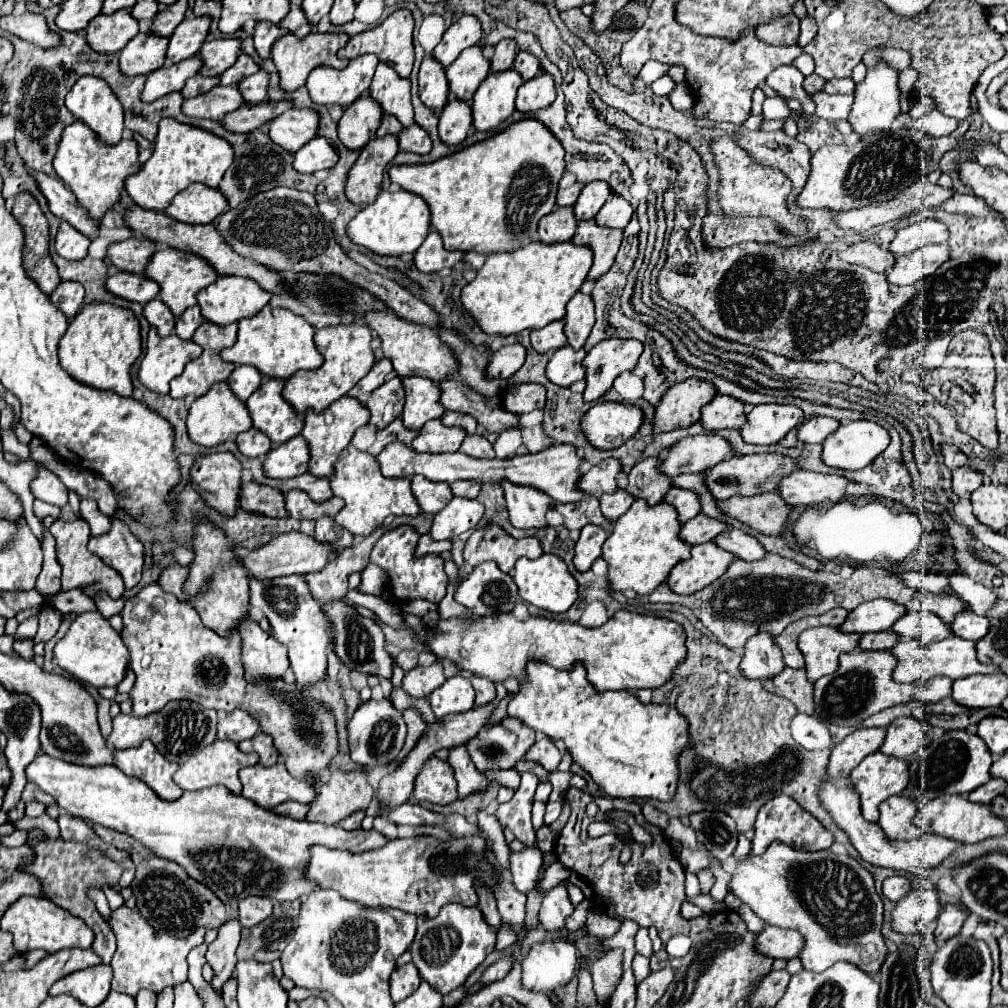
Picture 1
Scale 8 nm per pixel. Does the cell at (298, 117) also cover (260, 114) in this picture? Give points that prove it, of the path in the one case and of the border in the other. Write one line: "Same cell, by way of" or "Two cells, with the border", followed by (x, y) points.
Two cells, with the border (262, 129), (269, 121), (274, 120), (276, 116), (280, 116), (282, 112), (293, 107)

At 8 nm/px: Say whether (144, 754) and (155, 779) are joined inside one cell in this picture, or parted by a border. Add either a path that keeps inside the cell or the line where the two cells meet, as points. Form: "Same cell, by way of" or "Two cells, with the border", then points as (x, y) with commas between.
Same cell, by way of (144, 762), (150, 768)

